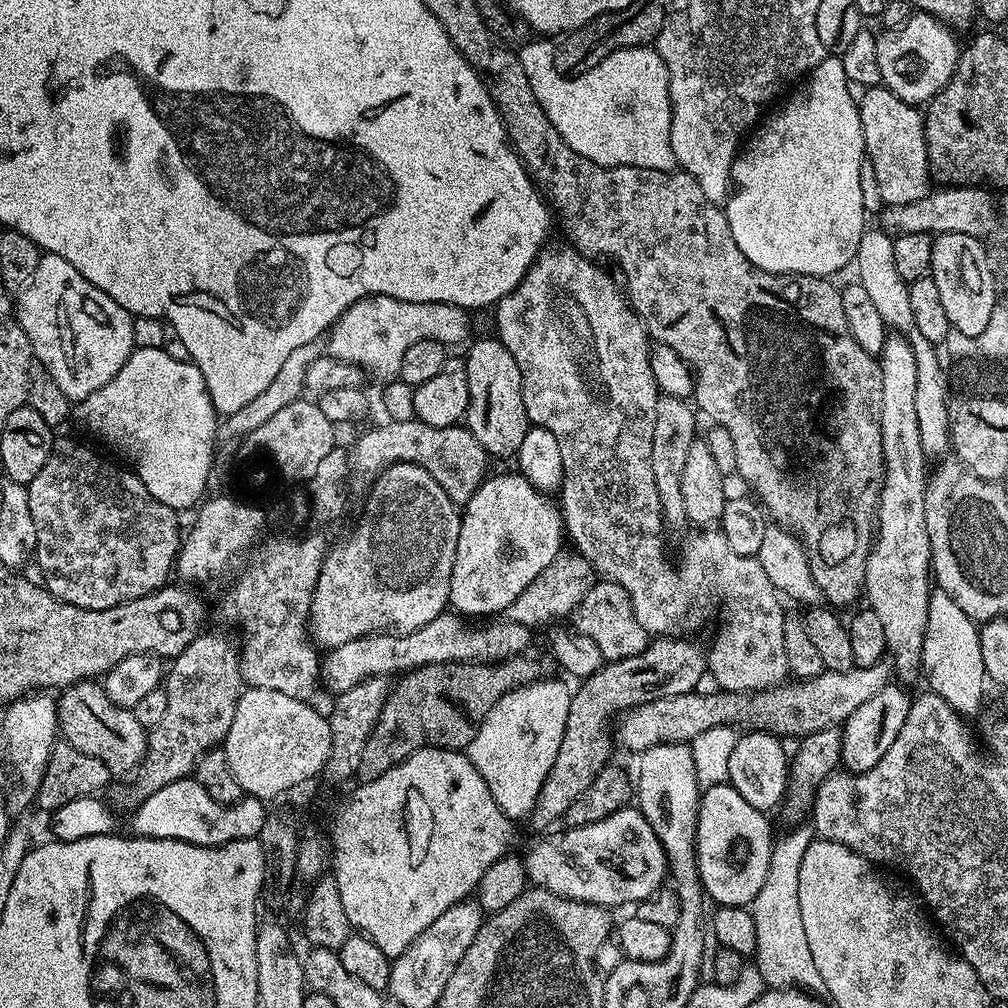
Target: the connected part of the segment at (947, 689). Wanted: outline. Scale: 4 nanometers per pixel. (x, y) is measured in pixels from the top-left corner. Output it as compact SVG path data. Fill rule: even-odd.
M933 587L927 606L921 671L929 682L929 689L938 693L960 715L970 716L979 708L987 679L982 663L979 627L944 590L938 587Z

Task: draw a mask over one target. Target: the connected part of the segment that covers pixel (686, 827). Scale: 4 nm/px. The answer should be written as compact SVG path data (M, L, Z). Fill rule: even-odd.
M687 743L659 744L639 753L640 773L634 776L634 800L640 813L650 822L654 834L658 834L658 842L662 842L664 853L668 859L668 870L671 879L676 879L674 891L680 900L706 898L706 893L700 883L700 871L696 865L696 823L702 789L696 771L694 770L694 754Z

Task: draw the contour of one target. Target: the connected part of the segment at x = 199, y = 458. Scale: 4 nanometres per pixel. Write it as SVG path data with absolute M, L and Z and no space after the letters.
M137 347L126 358L122 370L102 386L102 390L94 390L74 408L75 419L80 419L94 435L105 440L112 448L117 448L130 465L136 477L166 506L177 510L195 509L201 503L207 489L207 474L212 464L213 452L217 449L216 429L218 413L210 394L206 390L206 382L202 378L202 370L187 358L179 360L160 348Z

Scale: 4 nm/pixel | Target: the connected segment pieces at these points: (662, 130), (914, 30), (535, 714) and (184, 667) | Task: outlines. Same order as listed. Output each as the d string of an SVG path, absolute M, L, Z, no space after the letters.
M534 38L518 49L518 55L538 106L554 122L554 130L562 134L566 146L607 168L638 166L673 171L677 163L670 146L668 71L655 47L620 48L580 76L563 76L554 66L556 44L548 40Z
M919 10L913 11L912 17L902 26L881 31L876 41L878 42L878 70L883 87L898 94L898 98L902 98L908 104L927 105L928 101L935 98L956 73L956 63L962 51L961 41L956 41L956 36L957 33L941 20Z
M541 678L533 684L523 684L520 688L502 694L502 698L498 698L498 702L494 702L494 710L490 710L490 714L486 714L478 734L474 734L474 738L468 743L466 749L466 755L470 758L470 762L474 762L474 770L478 770L478 774L482 774L482 778L486 778L486 786L490 786L490 794L494 794L494 802L498 802L498 806L513 822L520 822L523 816L524 819L531 817L534 806L538 802L538 794L546 782L546 776L550 774L550 768L554 766L554 758L558 758L558 746L562 746L562 734L566 730L566 714L570 714L570 702L574 688L573 685L567 684L567 682L569 683L567 679L564 679L565 681L552 679Z
M201 631L200 635L196 636L190 642L190 646L186 646L186 650L182 650L182 654L178 654L172 661L172 669L167 669L166 679L163 681L162 687L166 690L166 698L170 703L166 705L166 715L159 720L158 726L154 726L148 732L148 754L146 757L146 769L152 776L160 775L167 777L168 780L183 780L191 777L196 770L196 764L201 760L206 753L212 748L219 748L223 745L226 734L230 730L230 722L234 722L234 710L238 706L238 698L242 691L242 681L240 678L240 653L238 651L237 641L232 641L230 637L223 636L220 632Z

